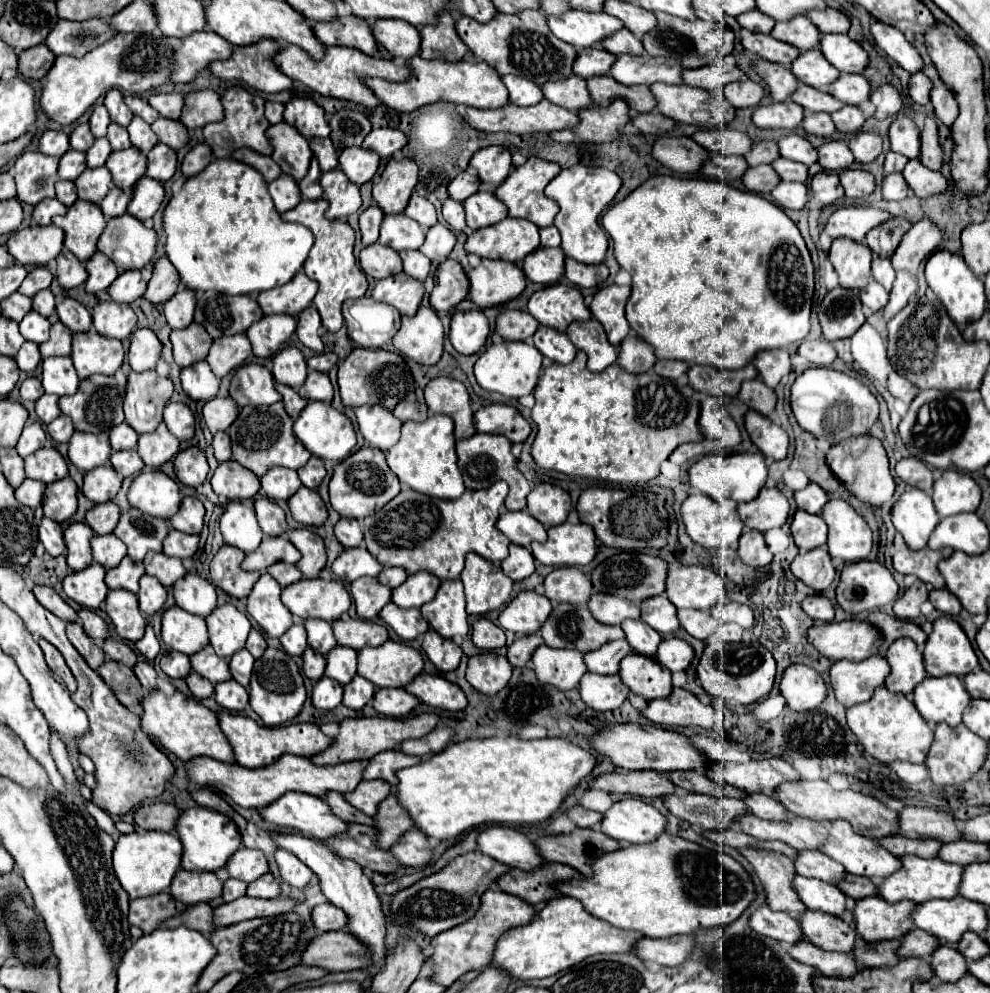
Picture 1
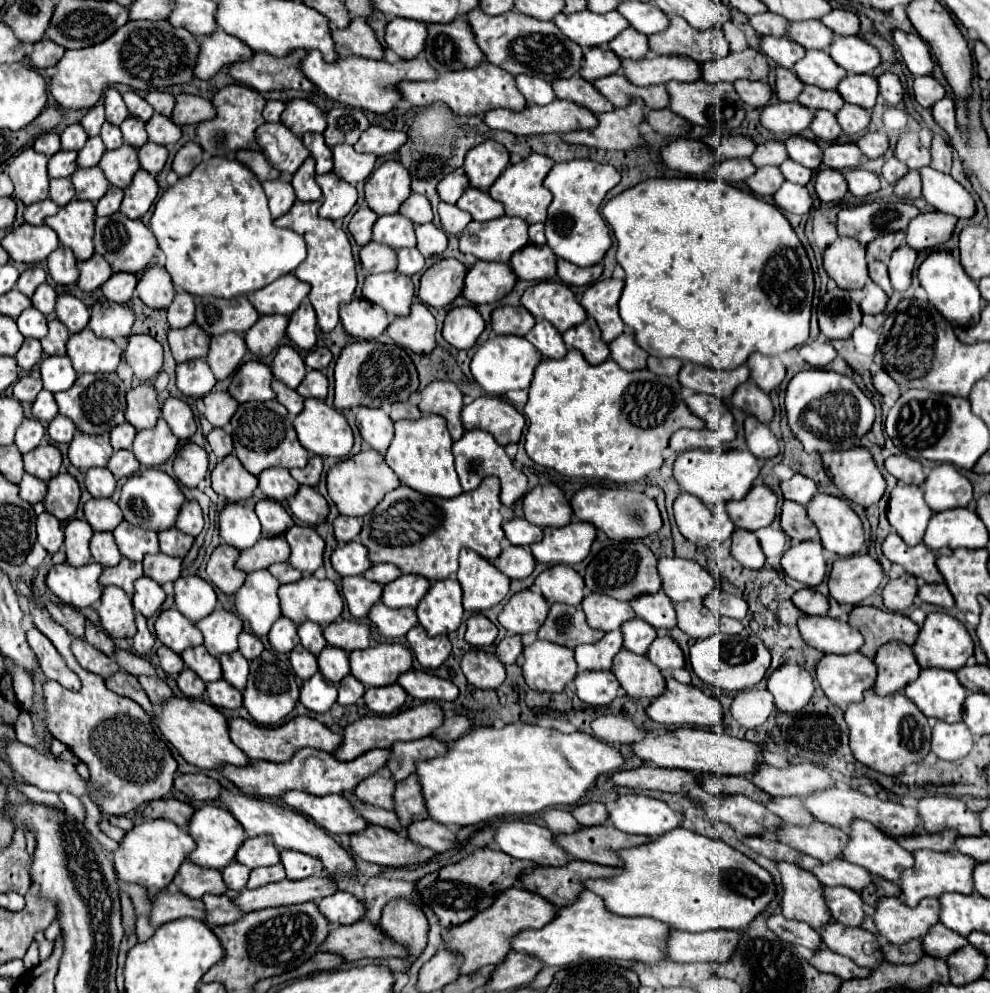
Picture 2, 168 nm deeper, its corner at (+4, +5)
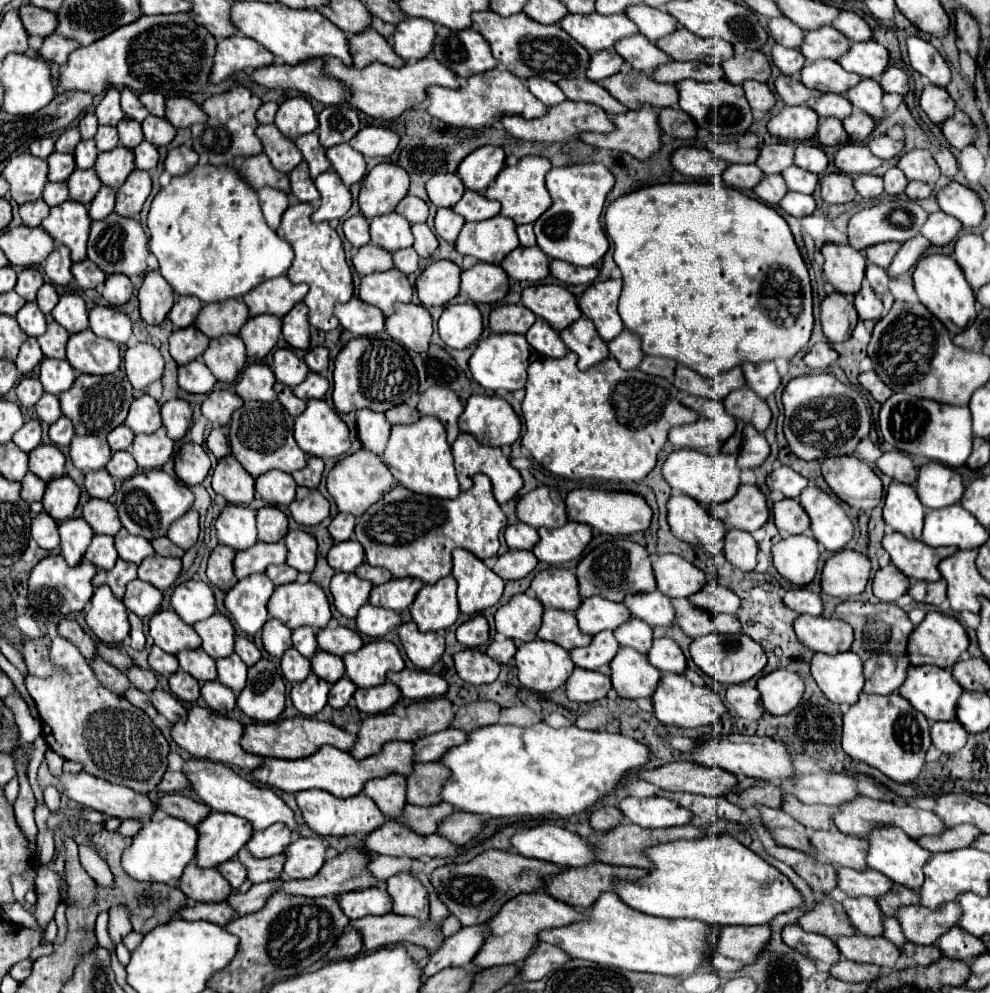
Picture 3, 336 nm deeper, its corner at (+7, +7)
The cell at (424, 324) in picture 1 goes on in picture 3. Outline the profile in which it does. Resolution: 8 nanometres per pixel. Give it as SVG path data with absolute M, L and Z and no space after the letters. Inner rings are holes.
M402 303L394 315L386 319L386 333L400 345L418 353L428 351L432 335L432 317L422 305Z

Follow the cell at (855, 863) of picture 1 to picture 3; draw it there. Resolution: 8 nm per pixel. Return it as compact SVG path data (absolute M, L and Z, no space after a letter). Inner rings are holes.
M880 827L880 829L874 829L868 833L868 857L866 857L866 863L868 867L884 873L888 879L892 879L894 883L902 883L910 889L918 889L922 885L922 865L926 863L926 859L930 859L930 851L918 847L918 843L914 839L910 839L908 835L904 835L902 829L898 827Z

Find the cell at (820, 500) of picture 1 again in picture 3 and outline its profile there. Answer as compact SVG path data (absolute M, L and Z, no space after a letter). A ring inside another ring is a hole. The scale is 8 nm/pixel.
M780 467L780 469L774 469L768 479L766 479L770 491L778 491L782 493L784 497L790 497L790 499L796 499L800 497L800 493L806 489L808 481L798 475L794 469L790 467Z

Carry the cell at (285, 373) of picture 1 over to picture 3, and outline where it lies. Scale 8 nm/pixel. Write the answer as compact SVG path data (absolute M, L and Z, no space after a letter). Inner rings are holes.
M278 349L274 353L274 375L280 383L294 389L308 375L308 367L290 349Z

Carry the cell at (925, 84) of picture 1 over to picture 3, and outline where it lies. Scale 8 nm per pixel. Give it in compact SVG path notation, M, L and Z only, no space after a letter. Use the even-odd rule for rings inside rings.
M926 85L920 95L920 107L926 111L926 115L932 119L932 123L940 125L944 119L948 119L954 113L954 101L948 95L946 89L936 85Z

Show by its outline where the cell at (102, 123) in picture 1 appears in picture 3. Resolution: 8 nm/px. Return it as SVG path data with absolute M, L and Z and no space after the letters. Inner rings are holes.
M86 113L86 115L80 119L78 127L80 127L82 139L90 139L90 137L94 137L94 135L96 135L96 129L98 129L96 115L94 115L94 113Z

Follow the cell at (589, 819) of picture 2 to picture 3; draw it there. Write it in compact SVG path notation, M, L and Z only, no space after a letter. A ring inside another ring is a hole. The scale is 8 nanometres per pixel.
M600 807L590 813L590 825L594 831L608 831L622 823L622 813L616 807Z

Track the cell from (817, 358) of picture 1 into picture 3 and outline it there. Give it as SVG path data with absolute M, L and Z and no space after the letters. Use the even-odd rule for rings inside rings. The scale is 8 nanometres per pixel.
M816 343L806 355L804 363L812 369L826 369L830 363L838 359L838 353L830 347L830 343Z

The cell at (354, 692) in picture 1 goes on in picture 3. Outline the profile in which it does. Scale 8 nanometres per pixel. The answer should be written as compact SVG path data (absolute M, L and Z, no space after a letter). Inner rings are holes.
M344 675L340 681L336 681L336 683L332 685L328 703L330 703L334 709L342 709L344 705L348 705L348 701L350 701L352 695L354 695L354 691L356 691L354 683Z

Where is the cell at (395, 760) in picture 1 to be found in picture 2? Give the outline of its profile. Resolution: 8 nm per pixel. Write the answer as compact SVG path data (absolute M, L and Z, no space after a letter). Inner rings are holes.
M423 737L409 743L395 743L391 751L393 753L387 761L387 767L391 769L393 777L401 781L415 773L417 761L429 761L433 757L445 755L449 751L449 745L445 741L437 741L435 737Z

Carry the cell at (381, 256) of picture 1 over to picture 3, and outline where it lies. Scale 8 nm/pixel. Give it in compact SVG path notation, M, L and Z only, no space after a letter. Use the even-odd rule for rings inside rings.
M374 243L360 247L356 251L356 255L352 257L352 263L354 263L354 267L360 275L370 275L370 273L376 273L376 271L388 271L388 269L394 267L392 253L388 253L386 249L378 247Z

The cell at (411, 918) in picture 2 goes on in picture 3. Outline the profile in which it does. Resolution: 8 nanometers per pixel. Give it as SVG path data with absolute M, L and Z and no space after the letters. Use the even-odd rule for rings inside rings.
M398 873L386 881L388 895L392 897L392 913L428 919L428 893L424 885L410 873Z

